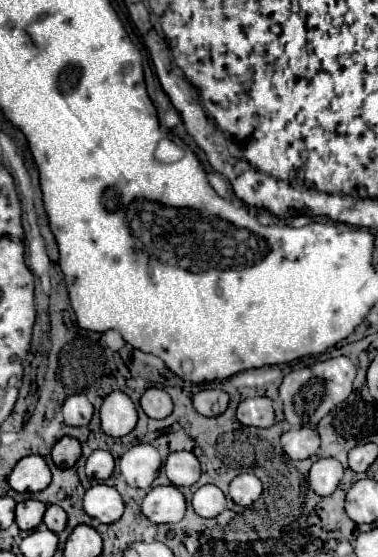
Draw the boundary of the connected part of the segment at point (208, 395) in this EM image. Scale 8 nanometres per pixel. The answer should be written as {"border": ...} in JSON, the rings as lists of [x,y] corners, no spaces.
{"border":[[[200,390],[194,396],[194,408],[202,416],[218,416],[228,406],[228,394],[224,390]]]}

